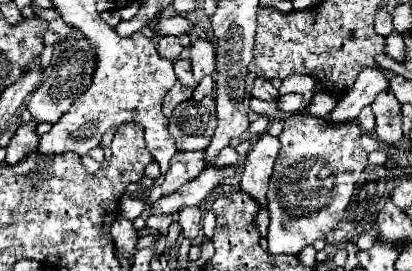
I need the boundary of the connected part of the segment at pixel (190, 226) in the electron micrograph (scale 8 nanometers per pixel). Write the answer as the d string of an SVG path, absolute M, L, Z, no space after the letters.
M184 207L180 211L180 227L182 235L196 239L200 235L200 223L202 223L202 209L200 207Z

